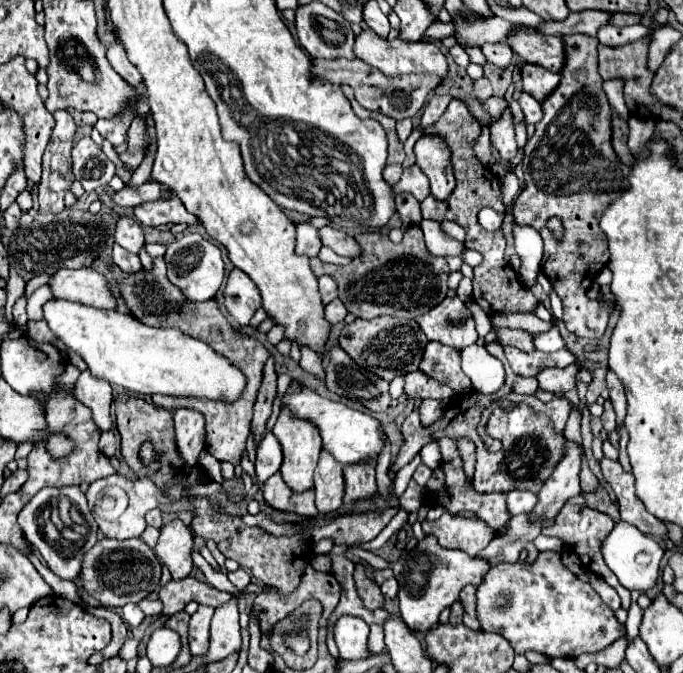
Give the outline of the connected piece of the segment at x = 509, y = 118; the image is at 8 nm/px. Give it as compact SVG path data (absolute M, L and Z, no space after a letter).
M507 106L499 120L495 120L489 126L491 132L491 142L495 146L495 150L499 152L499 156L503 160L511 160L517 154L517 142L515 142L515 128L513 128L513 114L511 108Z

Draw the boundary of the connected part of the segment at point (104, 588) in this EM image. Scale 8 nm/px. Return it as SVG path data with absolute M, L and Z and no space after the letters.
M103 538L85 554L79 580L83 588L103 606L121 608L129 602L141 602L143 598L147 598L147 594L159 588L161 562L141 538L129 538L129 540Z

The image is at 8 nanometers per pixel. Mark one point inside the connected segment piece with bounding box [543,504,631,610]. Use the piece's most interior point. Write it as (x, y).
(582, 529)

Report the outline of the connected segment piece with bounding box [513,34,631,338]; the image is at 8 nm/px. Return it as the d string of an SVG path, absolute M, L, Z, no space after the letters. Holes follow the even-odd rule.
M573 34L563 36L565 40L565 54L567 62L561 70L561 84L559 88L547 96L543 102L543 120L535 124L533 138L525 144L525 156L523 156L523 172L527 188L517 196L513 216L515 222L521 226L533 226L537 232L541 232L541 238L545 242L545 252L541 260L541 270L553 284L555 294L563 302L563 322L569 332L581 336L581 338L601 338L609 312L603 308L603 300L589 300L587 290L595 282L597 272L605 266L609 258L607 238L605 232L599 228L599 220L603 210L613 204L627 188L629 188L629 170L631 166L621 164L613 146L611 146L611 106L603 92L603 78L597 72L597 38L585 36L585 34ZM559 216L565 226L565 236L561 244L555 242L553 234L547 230L547 218Z

